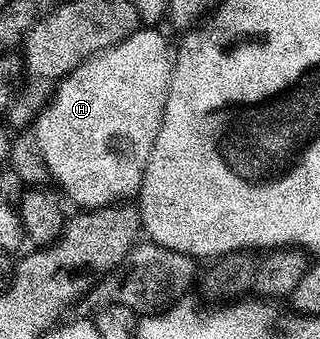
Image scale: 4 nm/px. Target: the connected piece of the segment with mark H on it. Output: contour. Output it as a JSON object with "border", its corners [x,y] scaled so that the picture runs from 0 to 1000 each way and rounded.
{"border":[[[441,80],[425,97],[413,97],[397,115],[384,115],[366,133],[325,145],[319,156],[297,156],[275,180],[266,180],[234,209],[222,209],[178,254],[163,286],[153,289],[138,322],[109,348],[109,389],[122,445],[134,445],[134,469],[147,469],[153,519],[169,537],[191,543],[188,566],[206,584],[219,581],[234,602],[253,605],[269,619],[325,617],[363,608],[369,599],[391,599],[400,581],[425,584],[441,566],[441,531],[459,493],[459,469],[472,469],[472,434],[484,434],[484,398],[497,398],[497,375],[509,363],[509,327],[522,304],[522,268],[541,218],[541,183],[547,177],[547,145],[522,112],[503,100],[506,88],[491,80]]]}

